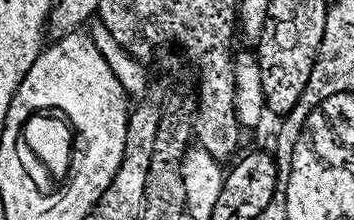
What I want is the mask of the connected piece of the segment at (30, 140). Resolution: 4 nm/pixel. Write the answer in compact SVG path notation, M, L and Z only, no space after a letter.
M35 105L35 109L27 109L27 113L23 113L23 121L19 121L19 161L23 161L23 165L27 165L27 169L31 169L31 177L39 177L39 181L47 181L47 189L39 189L39 193L43 193L43 197L51 197L51 193L67 193L67 185L71 185L71 169L70 164L75 165L72 161L72 155L79 153L79 149L75 149L75 145L79 145L79 133L75 132L75 121L71 121L71 113L63 113L63 109L55 109L55 105Z

